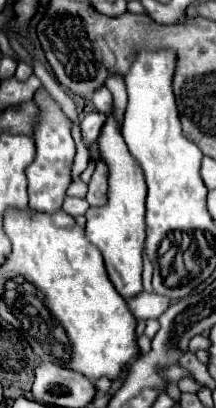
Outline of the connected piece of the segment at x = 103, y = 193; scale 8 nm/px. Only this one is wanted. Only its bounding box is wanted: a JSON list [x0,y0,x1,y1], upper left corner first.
[87,158,109,206]

